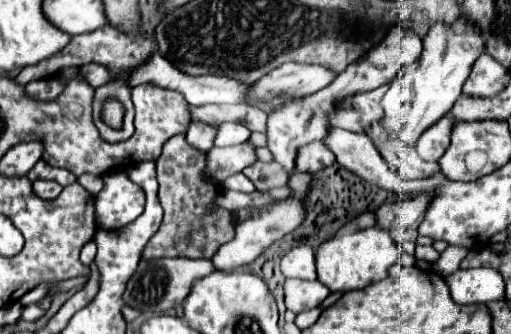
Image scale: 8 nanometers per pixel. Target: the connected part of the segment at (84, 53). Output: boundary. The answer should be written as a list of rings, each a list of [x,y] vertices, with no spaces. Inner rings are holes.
[[[106,24],[106,26],[102,26],[102,28],[98,28],[98,30],[90,32],[90,34],[72,36],[72,38],[70,38],[70,42],[68,42],[68,46],[66,46],[64,50],[60,50],[58,54],[54,54],[52,58],[48,58],[48,60],[44,60],[44,62],[38,62],[38,64],[34,64],[34,66],[26,66],[26,68],[16,76],[16,80],[18,80],[20,84],[28,84],[28,82],[32,82],[32,80],[50,78],[50,76],[54,74],[54,62],[59,62],[59,70],[69,68],[71,66],[79,67],[92,62],[106,66],[106,68],[110,70],[110,74],[112,74],[112,80],[110,80],[108,84],[104,84],[104,86],[100,86],[100,88],[96,88],[96,90],[94,90],[92,103],[93,122],[96,125],[96,128],[98,128],[100,136],[102,136],[104,140],[108,140],[108,142],[120,142],[120,140],[128,140],[135,131],[135,109],[132,98],[130,98],[132,90],[126,83],[127,74],[132,72],[132,70],[136,70],[136,68],[140,68],[140,66],[142,66],[142,64],[144,64],[144,62],[146,62],[154,52],[156,52],[156,40],[146,38],[146,36],[142,36],[142,34],[126,34],[126,32],[114,30],[114,26]],[[108,96],[118,98],[118,100],[126,106],[124,126],[122,126],[120,130],[112,130],[110,126],[106,126],[106,124],[102,122],[102,104]]]

